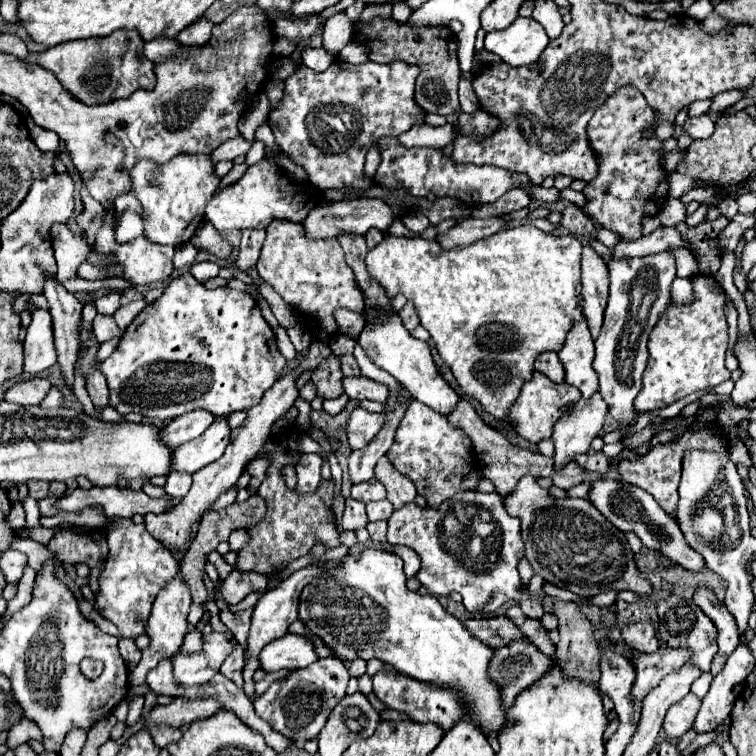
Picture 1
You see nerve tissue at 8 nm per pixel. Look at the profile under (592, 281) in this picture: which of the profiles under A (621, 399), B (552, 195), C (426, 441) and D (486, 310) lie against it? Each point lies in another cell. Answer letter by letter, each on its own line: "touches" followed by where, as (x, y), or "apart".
A: touches (607, 299)
B: apart
C: apart
D: touches (581, 282)

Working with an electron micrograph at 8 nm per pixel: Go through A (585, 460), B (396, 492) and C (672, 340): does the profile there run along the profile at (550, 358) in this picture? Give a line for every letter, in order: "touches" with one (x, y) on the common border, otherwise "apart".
A: apart
B: apart
C: apart

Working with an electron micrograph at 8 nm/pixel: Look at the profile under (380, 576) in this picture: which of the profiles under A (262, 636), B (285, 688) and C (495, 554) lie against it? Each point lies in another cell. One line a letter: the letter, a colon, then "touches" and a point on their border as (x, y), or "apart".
A: touches (301, 592)
B: touches (340, 659)
C: touches (430, 593)

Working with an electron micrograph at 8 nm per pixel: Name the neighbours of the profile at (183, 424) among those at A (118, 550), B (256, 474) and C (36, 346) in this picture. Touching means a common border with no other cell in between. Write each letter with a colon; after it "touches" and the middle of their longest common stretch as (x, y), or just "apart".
A: apart
B: apart
C: apart

